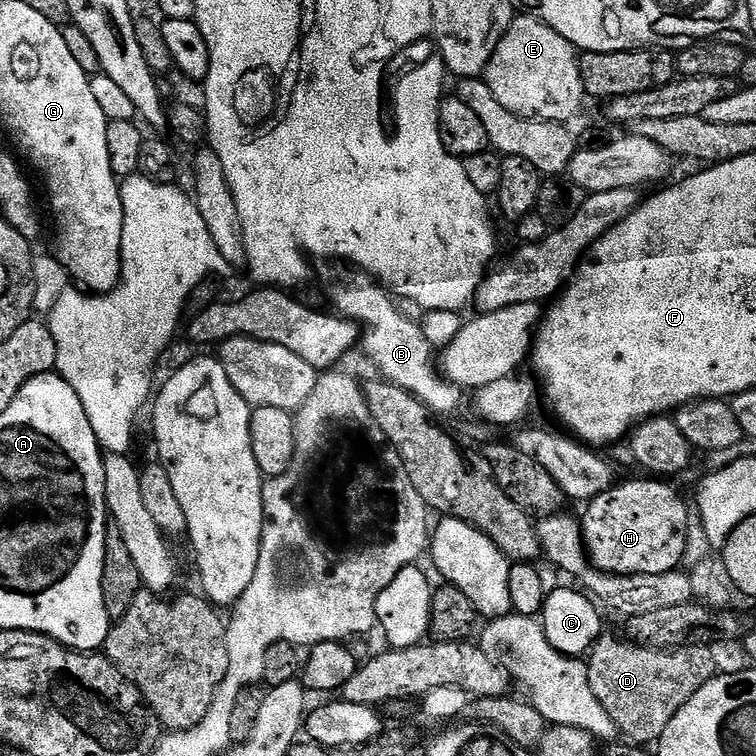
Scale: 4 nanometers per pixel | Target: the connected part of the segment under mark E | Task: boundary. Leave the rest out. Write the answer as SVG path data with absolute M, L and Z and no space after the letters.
M527 14L513 19L512 27L498 42L498 50L484 71L483 81L490 86L490 94L524 120L547 120L564 124L572 120L586 103L577 49L549 24Z

